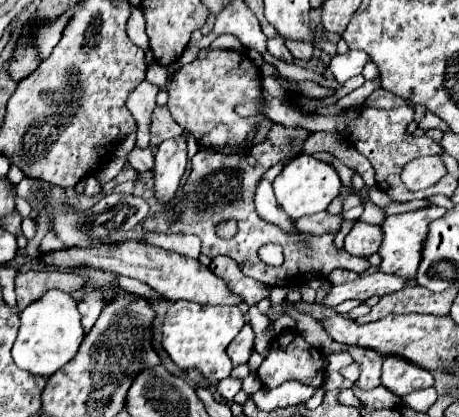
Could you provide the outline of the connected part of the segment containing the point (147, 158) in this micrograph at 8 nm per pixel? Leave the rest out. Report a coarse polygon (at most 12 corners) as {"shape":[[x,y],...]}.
{"shape":[[132,149],[128,161],[134,169],[152,171],[150,149]]}

